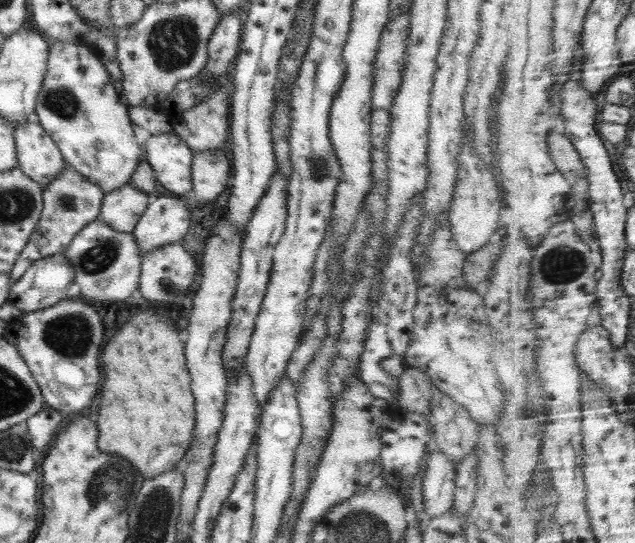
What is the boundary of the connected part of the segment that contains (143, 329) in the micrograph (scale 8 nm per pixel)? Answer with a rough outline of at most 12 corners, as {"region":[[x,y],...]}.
{"region":[[134,313],[102,353],[98,447],[144,477],[190,448],[174,321]]}

